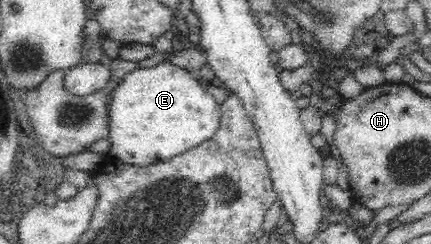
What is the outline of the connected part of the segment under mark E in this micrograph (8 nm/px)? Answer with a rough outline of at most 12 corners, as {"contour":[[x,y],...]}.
{"contour":[[162,62],[110,96],[107,156],[166,162],[208,140],[220,105]]}

